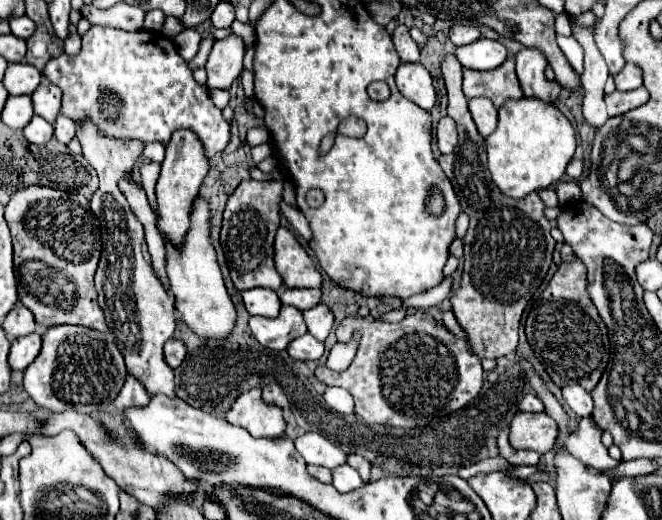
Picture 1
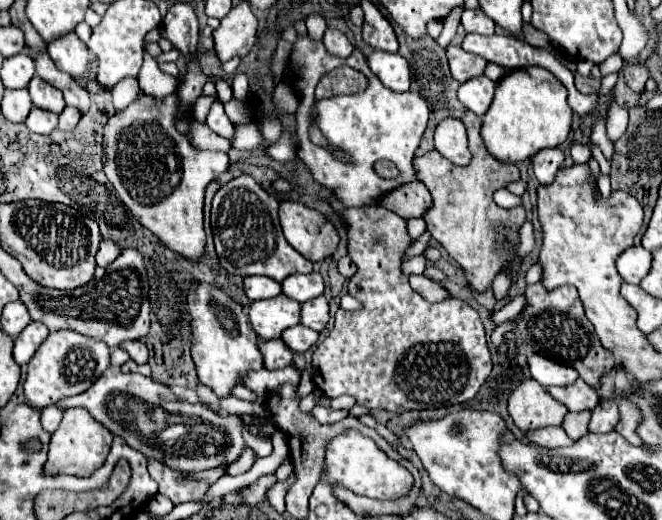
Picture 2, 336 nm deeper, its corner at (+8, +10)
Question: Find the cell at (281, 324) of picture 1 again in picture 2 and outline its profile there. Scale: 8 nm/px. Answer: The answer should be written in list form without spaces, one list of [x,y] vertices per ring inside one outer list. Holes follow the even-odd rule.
[[[284,294],[270,300],[256,300],[250,304],[250,322],[264,340],[280,338],[280,334],[300,322],[300,304]]]

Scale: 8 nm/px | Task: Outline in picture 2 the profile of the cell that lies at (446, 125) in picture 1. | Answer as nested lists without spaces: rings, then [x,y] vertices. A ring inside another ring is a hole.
[[[444,118],[436,126],[434,134],[436,150],[458,166],[466,166],[470,162],[470,152],[466,144],[466,128],[458,118]]]

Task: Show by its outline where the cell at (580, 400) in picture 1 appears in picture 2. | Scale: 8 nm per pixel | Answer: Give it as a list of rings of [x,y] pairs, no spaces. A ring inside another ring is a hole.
[[[530,354],[528,366],[532,378],[542,386],[570,386],[578,380],[578,372],[574,368],[548,360],[540,354]]]

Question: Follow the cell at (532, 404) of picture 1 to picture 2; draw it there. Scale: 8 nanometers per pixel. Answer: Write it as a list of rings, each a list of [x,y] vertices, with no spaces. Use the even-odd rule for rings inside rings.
[[[578,378],[578,382],[572,384],[572,386],[564,386],[564,388],[550,386],[546,390],[550,392],[550,396],[554,396],[554,400],[566,404],[570,412],[594,410],[594,406],[598,404],[598,396],[594,394],[594,390],[582,378]]]

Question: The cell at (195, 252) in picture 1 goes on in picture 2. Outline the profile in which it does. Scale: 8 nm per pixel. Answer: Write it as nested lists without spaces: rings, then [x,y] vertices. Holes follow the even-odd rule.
[[[140,92],[138,100],[132,102],[124,112],[112,116],[108,120],[108,124],[104,126],[104,174],[108,178],[108,182],[116,188],[116,192],[120,194],[120,200],[124,202],[124,206],[132,212],[132,216],[142,224],[146,226],[154,236],[158,236],[158,240],[164,244],[164,246],[170,246],[170,250],[174,250],[176,254],[182,254],[182,258],[190,258],[190,262],[198,262],[198,258],[202,258],[204,254],[204,248],[206,248],[206,234],[204,234],[204,216],[202,216],[202,206],[204,206],[204,190],[206,186],[214,180],[214,176],[220,176],[226,168],[228,168],[228,156],[224,152],[200,152],[200,150],[194,150],[190,146],[190,142],[178,134],[178,130],[174,128],[174,114],[176,114],[176,106],[178,106],[178,98],[176,94],[164,98],[162,102],[156,102],[154,98],[146,96]]]

